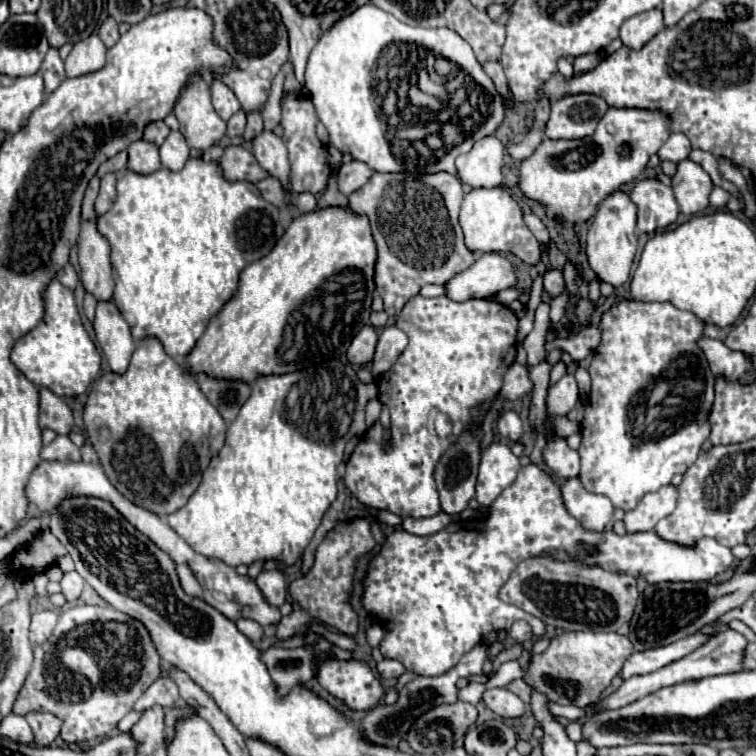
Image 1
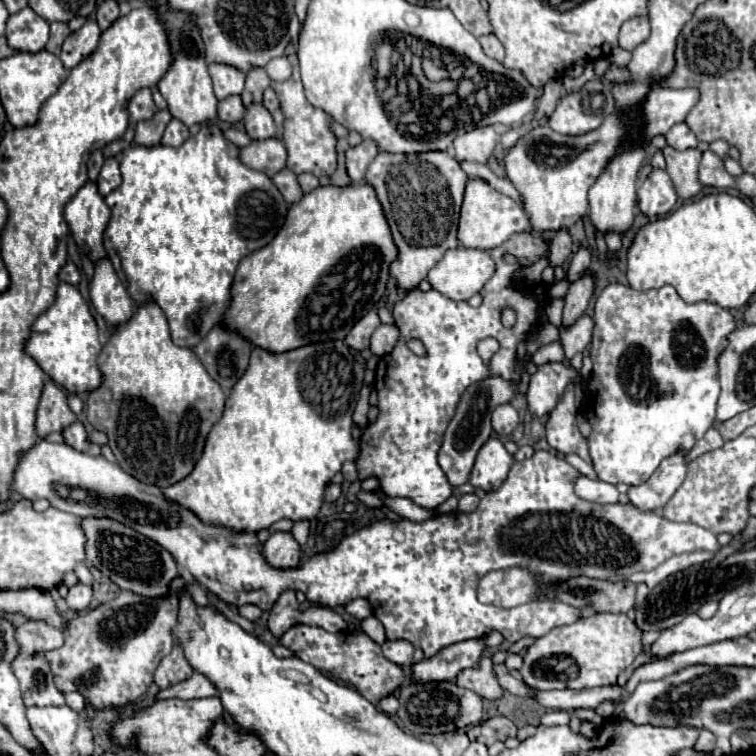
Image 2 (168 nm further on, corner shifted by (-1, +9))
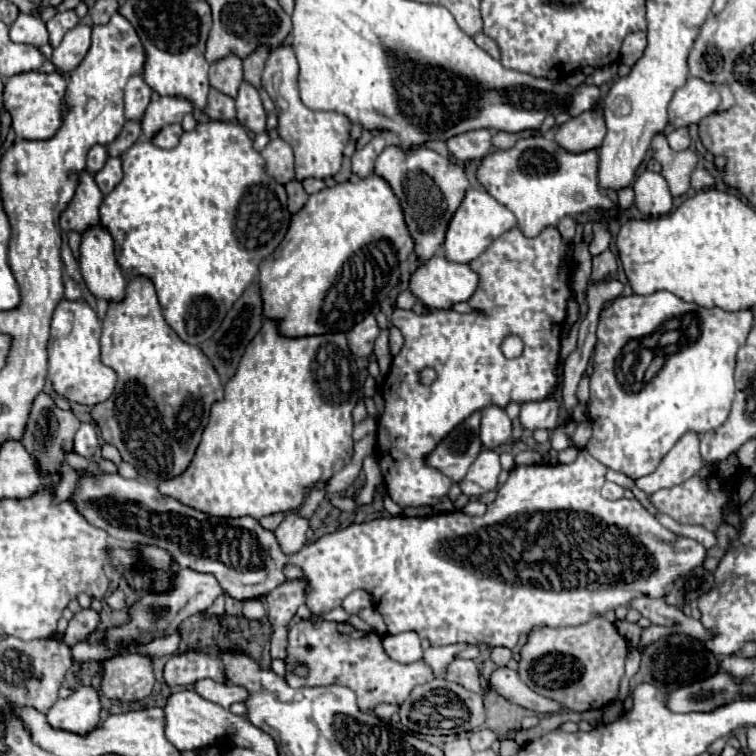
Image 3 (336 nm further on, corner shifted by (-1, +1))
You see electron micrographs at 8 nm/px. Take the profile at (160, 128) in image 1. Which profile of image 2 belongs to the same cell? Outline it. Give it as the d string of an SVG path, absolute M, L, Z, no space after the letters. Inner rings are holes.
M137 91L137 95L131 99L129 103L129 113L131 113L131 123L139 123L139 121L147 121L153 119L153 115L157 113L157 105L153 103L151 91Z

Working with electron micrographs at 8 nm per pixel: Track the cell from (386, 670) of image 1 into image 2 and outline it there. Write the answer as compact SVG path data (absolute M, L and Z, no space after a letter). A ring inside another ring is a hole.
M385 641L381 645L381 649L383 649L383 655L389 661L393 661L393 663L397 663L401 667L409 667L411 665L413 651L415 651L413 645L411 643L405 643L405 641Z

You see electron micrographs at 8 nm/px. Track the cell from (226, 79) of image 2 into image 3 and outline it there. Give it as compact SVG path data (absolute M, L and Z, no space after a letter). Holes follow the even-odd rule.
M227 55L215 63L211 63L209 69L209 83L217 91L237 97L239 85L243 83L243 65L237 55Z

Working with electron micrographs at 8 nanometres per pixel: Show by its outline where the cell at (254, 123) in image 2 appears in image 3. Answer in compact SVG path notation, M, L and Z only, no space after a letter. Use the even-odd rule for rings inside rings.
M243 81L239 87L239 95L235 97L235 107L237 107L237 121L247 127L253 133L263 133L265 131L265 111L263 103L259 97L259 91Z

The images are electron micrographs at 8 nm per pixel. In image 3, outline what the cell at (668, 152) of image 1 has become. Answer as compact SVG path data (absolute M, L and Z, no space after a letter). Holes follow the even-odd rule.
M679 127L679 129L675 129L673 133L669 133L669 135L667 135L667 141L669 141L669 147L675 149L675 151L687 149L689 143L691 143L691 137L689 137L687 127Z

